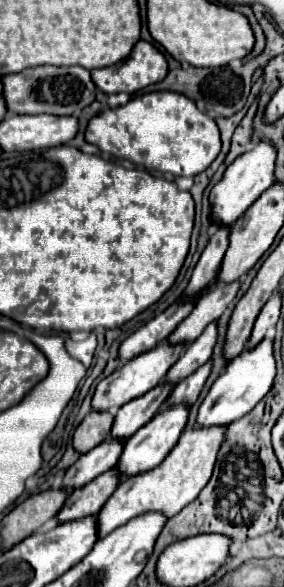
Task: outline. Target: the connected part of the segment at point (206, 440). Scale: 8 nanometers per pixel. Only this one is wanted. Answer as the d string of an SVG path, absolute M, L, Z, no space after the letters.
M195 424L191 429L185 429L176 448L172 448L164 464L160 464L160 468L154 468L152 472L144 472L142 476L136 476L136 480L124 480L118 484L116 492L108 498L108 502L98 512L98 520L96 520L98 538L108 536L112 530L124 526L132 518L142 516L146 512L160 512L166 518L172 518L184 506L196 500L200 490L208 484L212 476L220 440L224 440L224 428L198 430Z

